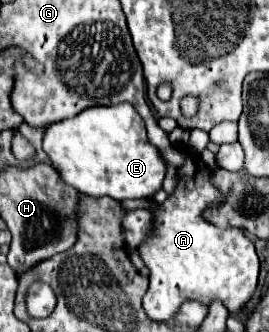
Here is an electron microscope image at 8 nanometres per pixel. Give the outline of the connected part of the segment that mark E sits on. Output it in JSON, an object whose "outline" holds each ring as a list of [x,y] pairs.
{"outline":[[[129,102],[93,106],[69,120],[47,126],[43,150],[61,178],[87,196],[111,196],[115,200],[153,198],[161,188],[167,164],[147,140],[145,124]]]}

